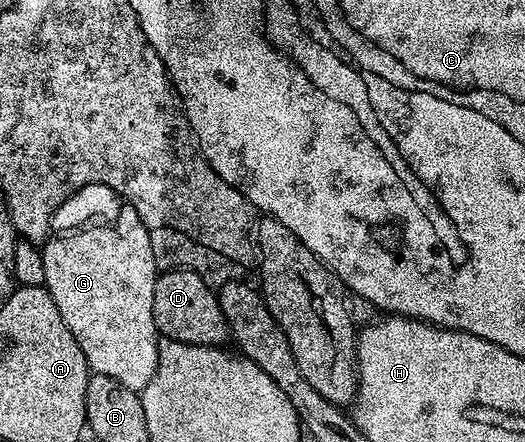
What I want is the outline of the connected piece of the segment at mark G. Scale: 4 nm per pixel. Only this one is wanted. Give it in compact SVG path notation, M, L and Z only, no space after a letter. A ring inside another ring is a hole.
M123 206L119 218L102 228L86 226L81 230L67 231L55 235L41 245L44 262L44 287L50 293L64 326L72 330L72 338L84 350L84 358L91 373L108 378L116 378L120 386L141 390L148 386L158 365L160 333L152 314L152 298L160 270L152 258L150 229L136 214L136 210Z

